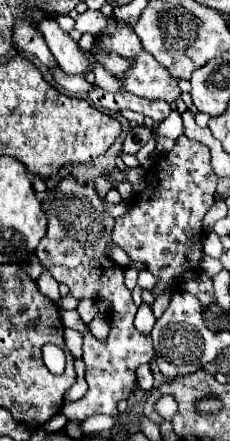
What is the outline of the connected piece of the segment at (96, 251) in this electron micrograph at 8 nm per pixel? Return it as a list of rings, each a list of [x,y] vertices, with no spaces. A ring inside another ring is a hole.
[[[73,176],[59,180],[55,190],[51,190],[49,198],[43,202],[43,212],[47,214],[49,226],[45,238],[35,250],[39,262],[49,268],[51,276],[57,282],[67,284],[71,288],[71,296],[75,296],[77,300],[107,298],[113,302],[111,306],[113,330],[109,332],[109,340],[103,344],[90,331],[83,333],[82,360],[87,366],[85,380],[89,384],[89,390],[81,400],[67,402],[63,406],[63,414],[75,420],[85,420],[87,416],[95,414],[117,416],[119,400],[127,400],[135,388],[135,370],[153,358],[153,344],[149,342],[149,336],[143,336],[135,330],[133,318],[137,306],[133,304],[131,292],[123,284],[123,270],[109,260],[105,250],[107,242],[111,240],[115,220],[105,212],[97,192],[83,182],[77,182]],[[107,268],[111,268],[111,272],[103,274],[103,270]]]

